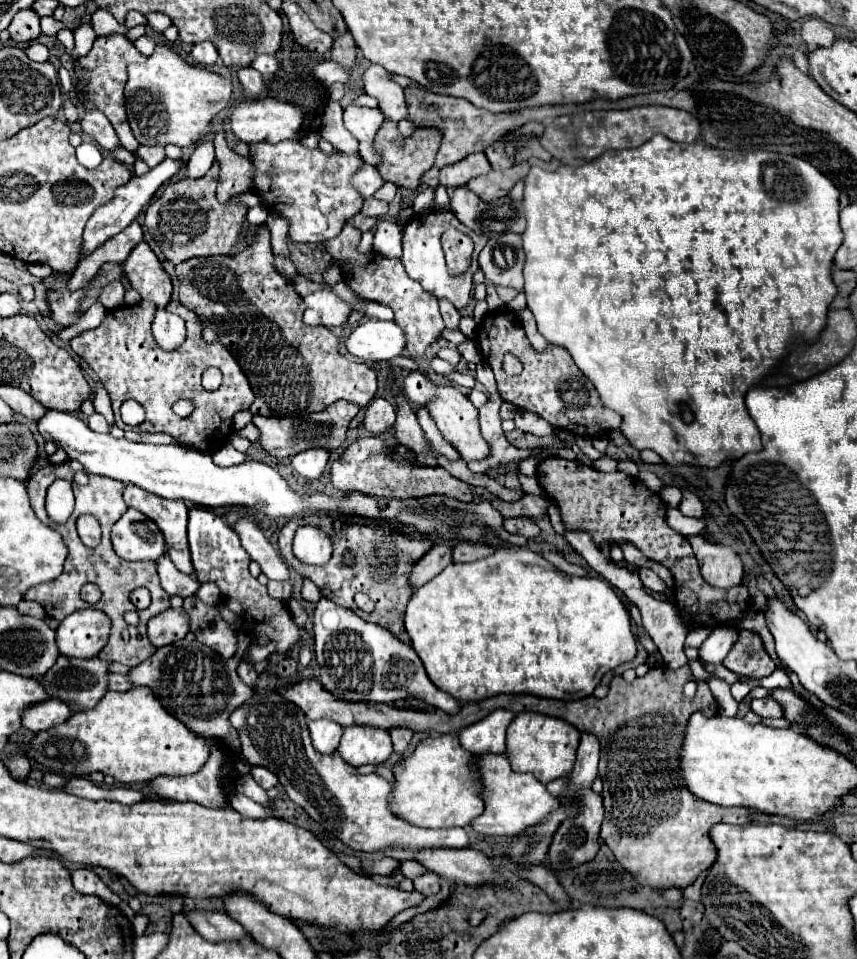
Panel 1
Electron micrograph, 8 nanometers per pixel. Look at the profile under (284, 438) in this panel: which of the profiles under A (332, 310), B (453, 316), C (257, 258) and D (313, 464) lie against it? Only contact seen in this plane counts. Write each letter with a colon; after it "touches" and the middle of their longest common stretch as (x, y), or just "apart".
A: apart
B: apart
C: touches (307, 413)
D: touches (313, 448)

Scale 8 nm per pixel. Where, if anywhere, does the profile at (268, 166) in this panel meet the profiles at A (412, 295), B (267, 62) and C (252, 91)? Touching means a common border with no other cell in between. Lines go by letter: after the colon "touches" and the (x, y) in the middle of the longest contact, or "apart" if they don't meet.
A: touches (336, 236)
B: apart
C: apart

